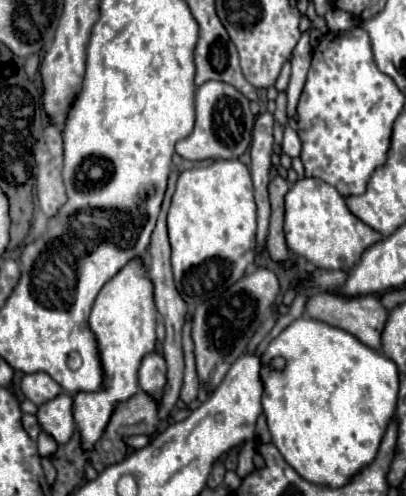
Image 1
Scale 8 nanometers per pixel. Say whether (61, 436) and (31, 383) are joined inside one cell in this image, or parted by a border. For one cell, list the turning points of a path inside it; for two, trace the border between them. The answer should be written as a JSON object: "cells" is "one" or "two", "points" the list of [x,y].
{"cells":"two","points":[[39,407],[42,406],[42,404],[45,404],[46,402],[53,400],[54,398],[56,398],[56,396],[64,394]]}

